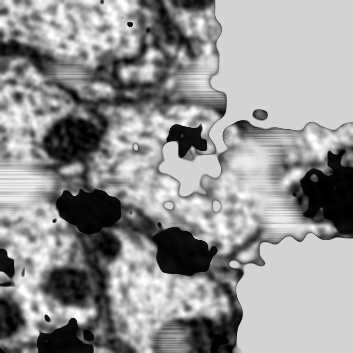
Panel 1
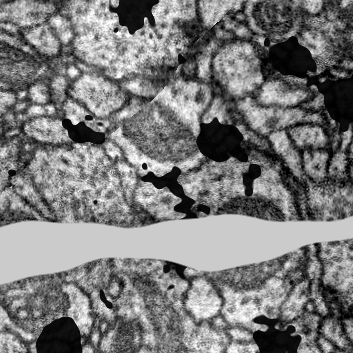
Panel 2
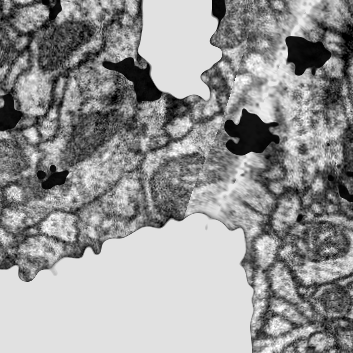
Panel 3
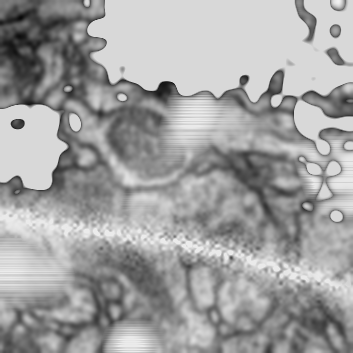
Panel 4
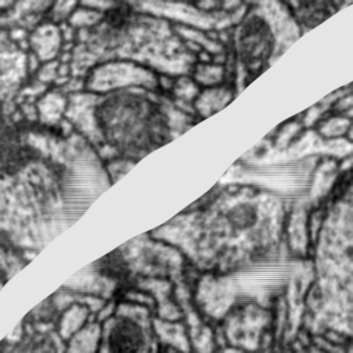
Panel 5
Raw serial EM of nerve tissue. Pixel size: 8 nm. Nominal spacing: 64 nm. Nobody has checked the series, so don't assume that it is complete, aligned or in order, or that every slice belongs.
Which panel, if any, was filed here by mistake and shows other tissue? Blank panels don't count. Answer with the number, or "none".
1

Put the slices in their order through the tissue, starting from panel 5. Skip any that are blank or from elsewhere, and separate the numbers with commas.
5, 3, 4, 2

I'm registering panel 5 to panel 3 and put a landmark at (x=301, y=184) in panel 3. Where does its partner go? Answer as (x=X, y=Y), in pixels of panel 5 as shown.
(x=197, y=60)

